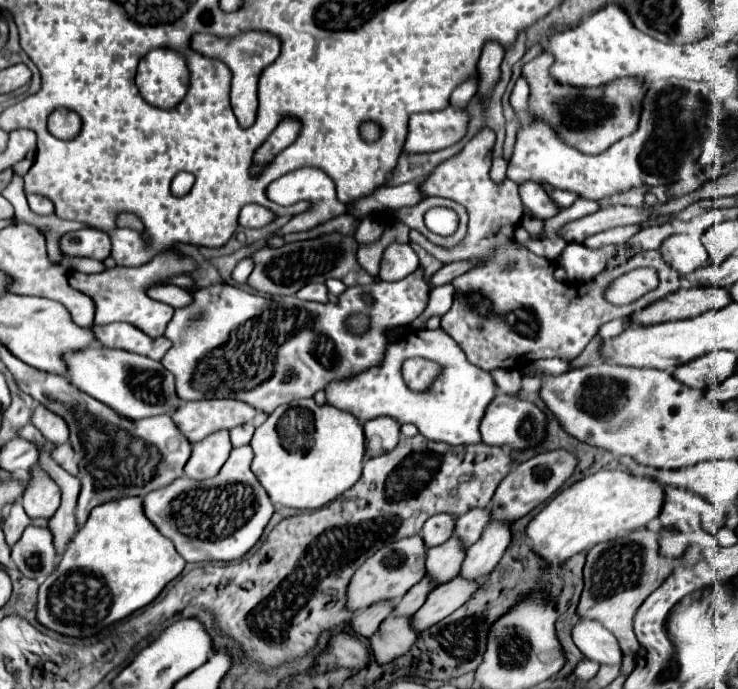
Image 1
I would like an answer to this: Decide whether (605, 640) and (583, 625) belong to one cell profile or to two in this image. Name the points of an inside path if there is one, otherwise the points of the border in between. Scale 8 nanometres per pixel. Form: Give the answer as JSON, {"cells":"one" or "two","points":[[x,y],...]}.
{"cells":"one","points":[[595,632]]}

